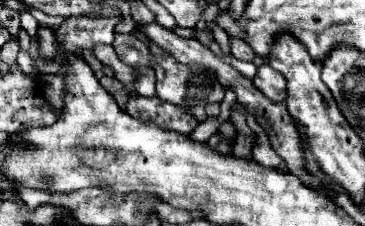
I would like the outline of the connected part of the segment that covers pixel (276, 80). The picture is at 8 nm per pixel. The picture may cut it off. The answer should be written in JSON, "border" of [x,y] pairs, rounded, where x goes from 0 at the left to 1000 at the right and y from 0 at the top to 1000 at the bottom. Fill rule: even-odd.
{"border":[[[718,283],[707,301],[690,372],[701,372],[701,389],[712,389],[712,407],[734,425],[740,451],[767,460],[784,442],[784,354],[740,283]]]}

